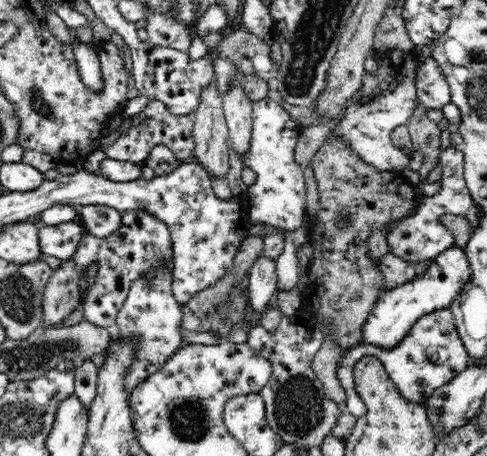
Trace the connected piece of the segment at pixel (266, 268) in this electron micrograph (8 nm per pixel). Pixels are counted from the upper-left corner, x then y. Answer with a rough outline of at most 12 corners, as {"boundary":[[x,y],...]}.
{"boundary":[[260,254],[248,274],[248,301],[265,313],[276,294],[276,260]]}

